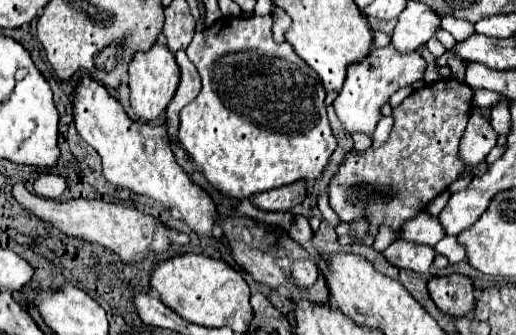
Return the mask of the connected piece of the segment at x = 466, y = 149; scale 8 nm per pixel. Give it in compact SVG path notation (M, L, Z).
M473 109L459 147L459 157L465 163L465 173L455 183L449 185L451 193L467 189L469 181L473 179L475 167L483 163L483 159L495 145L497 145L497 133L493 131L491 123L485 117L481 117L479 109Z

